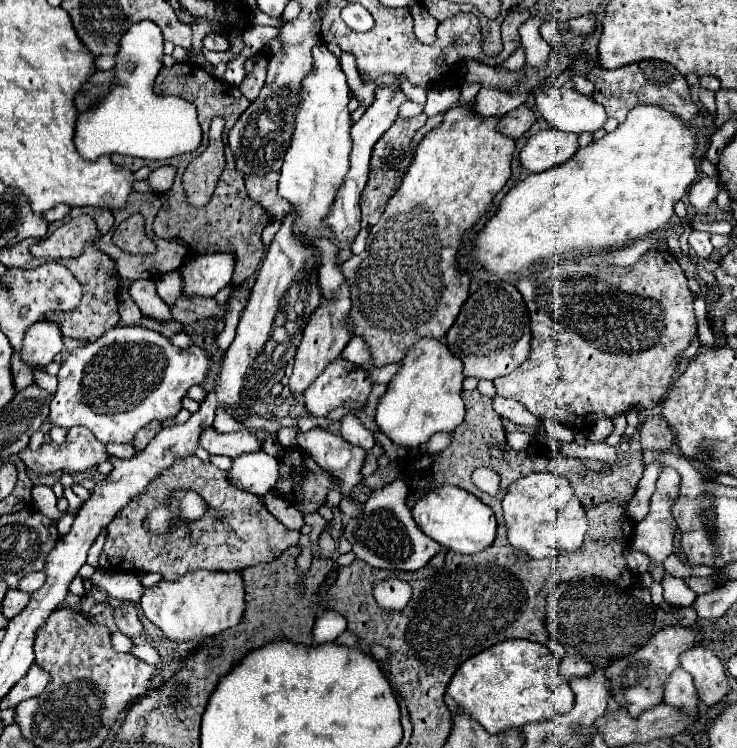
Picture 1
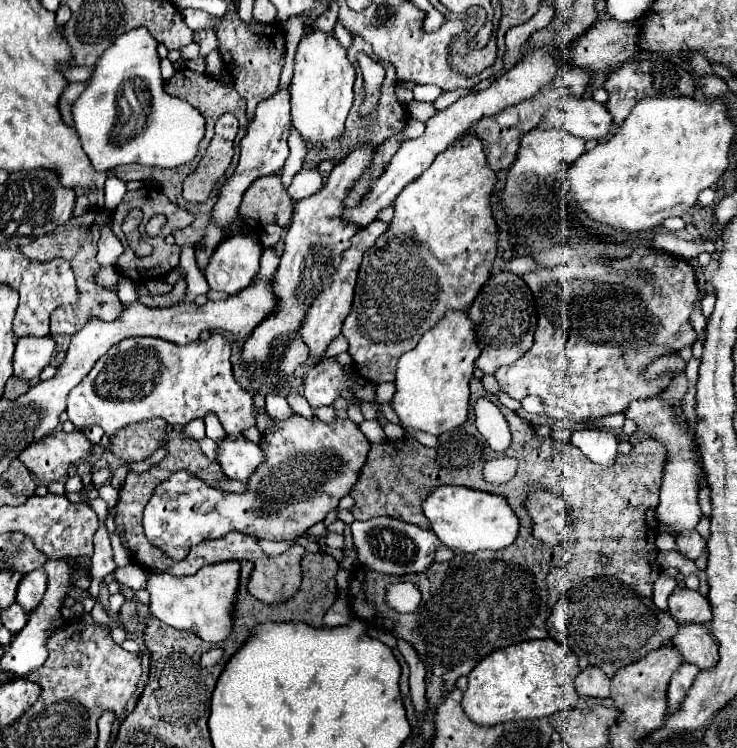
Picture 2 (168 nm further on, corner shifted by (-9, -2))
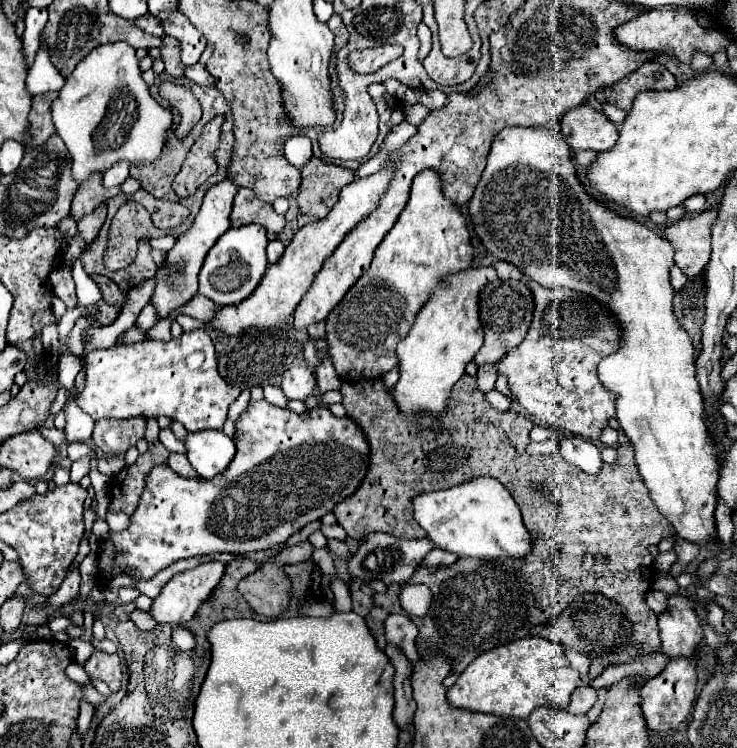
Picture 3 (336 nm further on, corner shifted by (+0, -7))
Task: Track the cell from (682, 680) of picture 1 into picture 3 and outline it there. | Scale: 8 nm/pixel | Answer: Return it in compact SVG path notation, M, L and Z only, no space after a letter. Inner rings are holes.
M671 659L667 665L667 671L659 675L659 679L647 681L647 685L641 687L641 711L647 723L649 731L669 731L677 729L683 721L689 719L693 701L695 701L695 687L697 687L697 669L695 659Z

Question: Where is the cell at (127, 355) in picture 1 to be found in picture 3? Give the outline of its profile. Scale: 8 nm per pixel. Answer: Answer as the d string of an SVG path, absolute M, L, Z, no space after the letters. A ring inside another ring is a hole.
M81 316L70 332L66 345L72 354L84 355L87 365L87 383L83 393L75 399L77 405L93 417L93 421L103 417L115 417L115 419L129 419L129 417L153 417L165 415L169 419L177 419L185 425L185 429L191 431L203 431L203 429L221 429L227 419L227 407L239 397L241 389L233 389L223 377L217 373L217 357L213 343L205 329L193 329L191 333L185 331L179 339L171 341L139 341L139 343L123 343L113 345L109 349L97 349L91 353L85 353L80 334L91 326L102 325L91 316Z

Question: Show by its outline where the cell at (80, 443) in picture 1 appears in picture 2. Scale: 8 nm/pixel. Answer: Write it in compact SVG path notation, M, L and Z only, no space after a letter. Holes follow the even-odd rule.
M52 432L48 438L20 452L20 462L40 480L60 480L68 468L94 454L94 444L80 432Z

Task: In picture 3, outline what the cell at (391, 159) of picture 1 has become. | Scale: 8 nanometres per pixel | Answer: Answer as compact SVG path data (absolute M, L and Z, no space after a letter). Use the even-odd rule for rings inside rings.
M311 157L301 169L301 177L297 191L299 209L313 219L325 219L337 203L341 187L353 181L353 171Z

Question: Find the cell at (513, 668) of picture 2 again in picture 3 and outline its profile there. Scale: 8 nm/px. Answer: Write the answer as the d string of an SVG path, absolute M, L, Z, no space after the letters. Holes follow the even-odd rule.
M523 637L481 653L447 691L447 699L459 709L527 719L529 713L541 705L567 709L569 697L577 685L579 673L571 669L559 643L545 637Z

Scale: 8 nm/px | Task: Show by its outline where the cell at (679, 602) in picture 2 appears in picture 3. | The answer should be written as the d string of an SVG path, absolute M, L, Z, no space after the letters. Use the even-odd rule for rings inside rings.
M651 589L651 591L645 593L645 603L647 603L649 609L653 609L659 615L659 613L663 613L667 609L667 595L663 591Z

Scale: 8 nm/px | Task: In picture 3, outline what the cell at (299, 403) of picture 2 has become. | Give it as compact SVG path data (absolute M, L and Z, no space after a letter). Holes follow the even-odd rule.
M267 385L263 387L263 393L265 393L265 399L277 407L287 407L287 397L283 395L283 391L279 387L273 387L273 385Z

